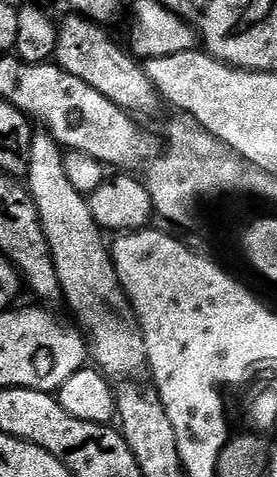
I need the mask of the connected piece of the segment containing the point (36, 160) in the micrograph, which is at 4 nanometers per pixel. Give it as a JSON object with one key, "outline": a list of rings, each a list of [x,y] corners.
{"outline":[[[38,131],[31,142],[27,187],[51,246],[64,303],[69,303],[70,310],[85,323],[92,363],[114,381],[125,382],[137,378],[133,376],[144,373],[147,368],[141,325],[121,287],[110,245],[107,240],[105,244],[106,237],[91,214],[88,199],[75,190],[67,176],[65,155],[48,132]]]}

